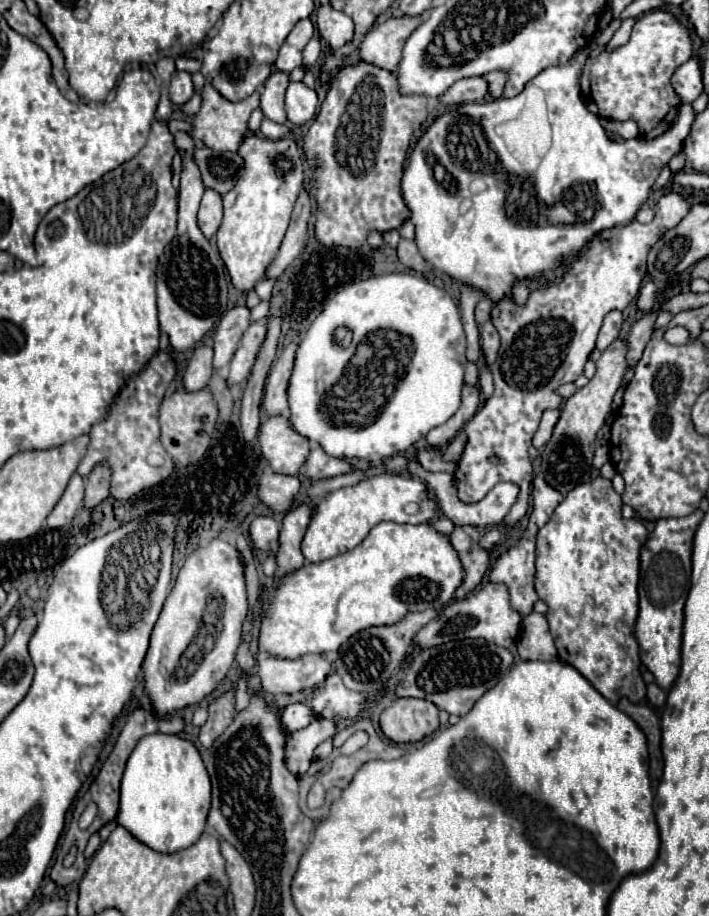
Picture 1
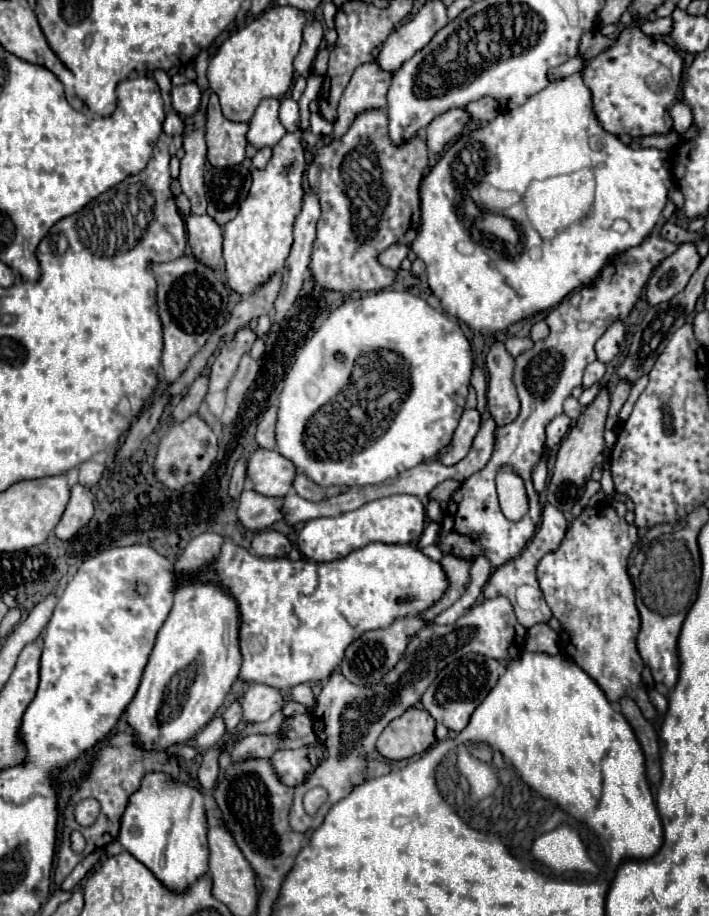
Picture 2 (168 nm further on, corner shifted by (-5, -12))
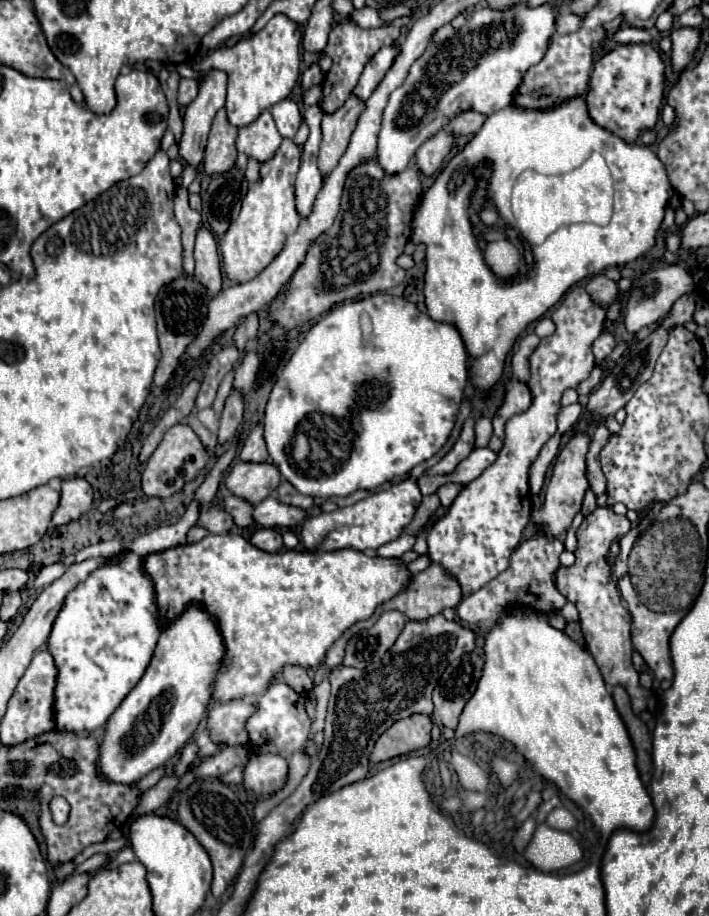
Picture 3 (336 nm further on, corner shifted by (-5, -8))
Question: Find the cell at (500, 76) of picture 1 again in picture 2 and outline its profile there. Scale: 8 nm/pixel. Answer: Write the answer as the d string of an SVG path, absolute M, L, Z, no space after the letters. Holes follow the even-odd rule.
M484 97L480 101L474 101L470 105L464 107L468 111L470 117L474 117L476 121L492 121L498 115L498 101L492 97Z

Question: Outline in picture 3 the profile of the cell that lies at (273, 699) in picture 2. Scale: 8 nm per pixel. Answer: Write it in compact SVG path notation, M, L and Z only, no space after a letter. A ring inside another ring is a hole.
M232 699L228 703L216 703L208 711L206 727L212 739L220 745L250 745L246 721L256 713L252 699Z

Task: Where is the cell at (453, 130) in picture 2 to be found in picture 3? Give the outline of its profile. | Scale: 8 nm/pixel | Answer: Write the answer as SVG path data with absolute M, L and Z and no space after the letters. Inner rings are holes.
M444 127L436 135L432 135L418 151L416 151L416 163L422 173L432 175L442 167L444 157L450 153L454 143L454 133Z

